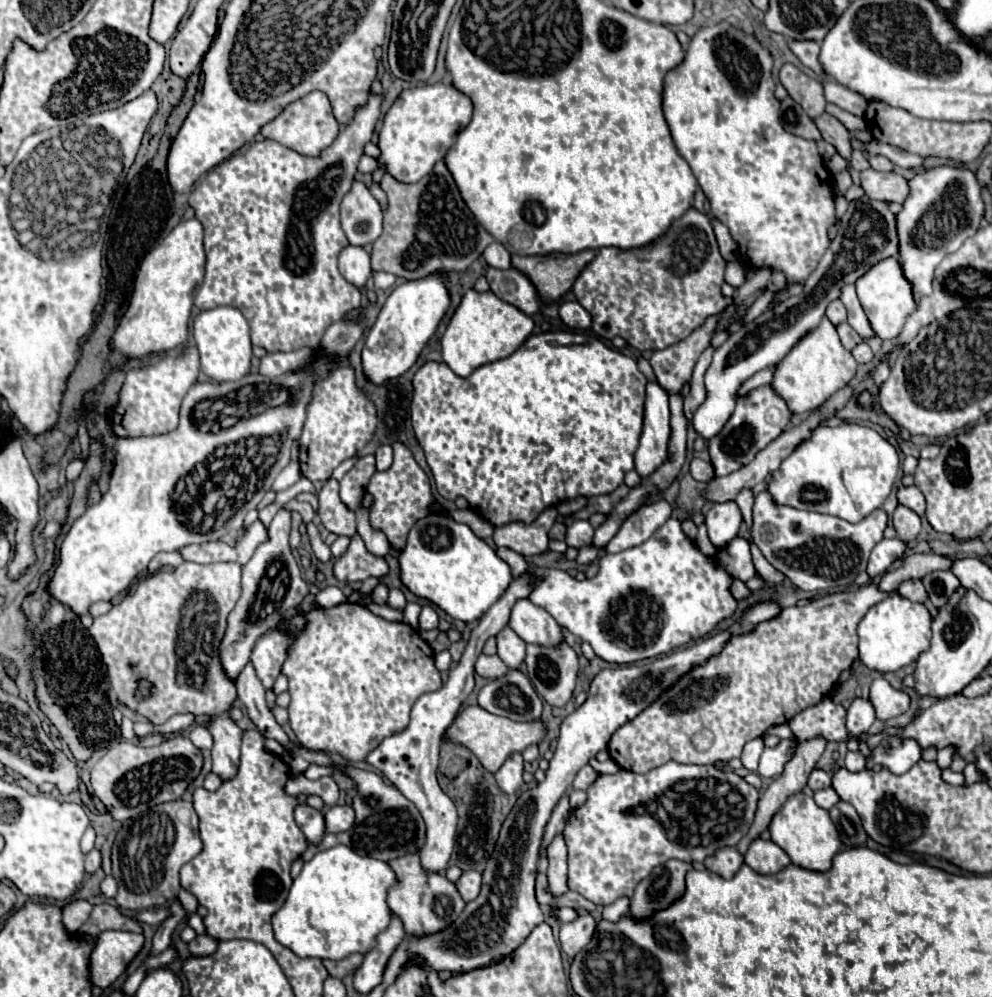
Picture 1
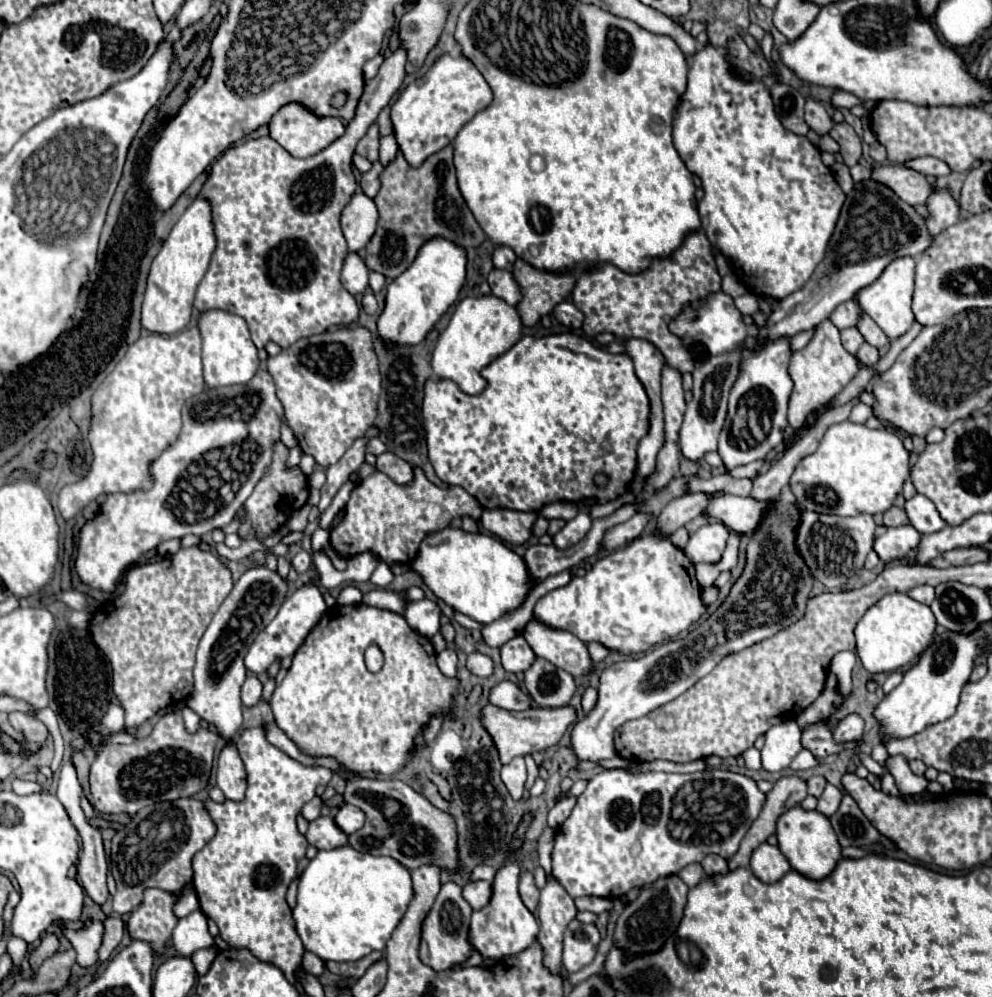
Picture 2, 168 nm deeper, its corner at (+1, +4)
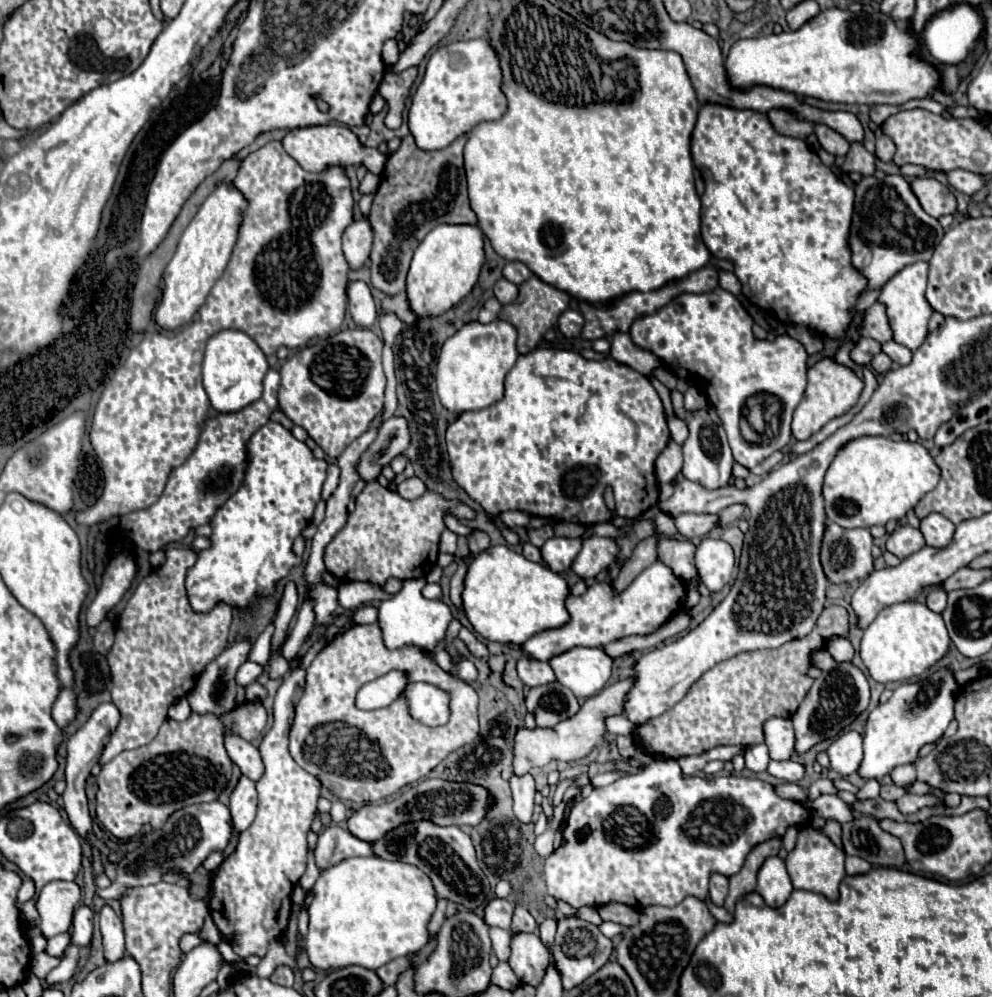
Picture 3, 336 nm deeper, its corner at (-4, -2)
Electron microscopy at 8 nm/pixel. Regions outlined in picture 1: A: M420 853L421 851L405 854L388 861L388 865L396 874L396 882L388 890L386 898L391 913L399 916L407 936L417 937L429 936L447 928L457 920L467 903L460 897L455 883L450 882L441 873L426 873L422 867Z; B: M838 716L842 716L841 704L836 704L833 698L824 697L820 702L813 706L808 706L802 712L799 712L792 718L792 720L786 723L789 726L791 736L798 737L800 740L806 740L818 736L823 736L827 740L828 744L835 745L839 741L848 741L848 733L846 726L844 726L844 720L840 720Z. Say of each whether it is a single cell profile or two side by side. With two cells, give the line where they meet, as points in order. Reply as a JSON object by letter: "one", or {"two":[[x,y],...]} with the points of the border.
{"A":"one","B":"one"}

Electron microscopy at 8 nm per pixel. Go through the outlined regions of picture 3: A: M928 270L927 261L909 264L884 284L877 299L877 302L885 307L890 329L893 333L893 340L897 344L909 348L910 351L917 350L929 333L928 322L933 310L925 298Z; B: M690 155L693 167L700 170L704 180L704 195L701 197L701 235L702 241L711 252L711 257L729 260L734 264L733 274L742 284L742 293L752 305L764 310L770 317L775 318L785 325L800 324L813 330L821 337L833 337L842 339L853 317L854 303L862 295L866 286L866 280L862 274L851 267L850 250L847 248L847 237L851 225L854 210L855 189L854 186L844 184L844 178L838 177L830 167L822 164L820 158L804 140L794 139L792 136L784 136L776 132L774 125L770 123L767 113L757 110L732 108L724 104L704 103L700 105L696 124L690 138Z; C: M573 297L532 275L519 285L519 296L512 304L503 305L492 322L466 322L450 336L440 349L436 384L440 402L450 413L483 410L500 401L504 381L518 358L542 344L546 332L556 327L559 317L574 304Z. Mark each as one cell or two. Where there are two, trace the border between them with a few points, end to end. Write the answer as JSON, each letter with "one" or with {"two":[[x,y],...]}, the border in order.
{"A":"one","B":"one","C":{"two":[[496,317],[505,319],[515,328],[517,332],[516,349],[519,354]]}}

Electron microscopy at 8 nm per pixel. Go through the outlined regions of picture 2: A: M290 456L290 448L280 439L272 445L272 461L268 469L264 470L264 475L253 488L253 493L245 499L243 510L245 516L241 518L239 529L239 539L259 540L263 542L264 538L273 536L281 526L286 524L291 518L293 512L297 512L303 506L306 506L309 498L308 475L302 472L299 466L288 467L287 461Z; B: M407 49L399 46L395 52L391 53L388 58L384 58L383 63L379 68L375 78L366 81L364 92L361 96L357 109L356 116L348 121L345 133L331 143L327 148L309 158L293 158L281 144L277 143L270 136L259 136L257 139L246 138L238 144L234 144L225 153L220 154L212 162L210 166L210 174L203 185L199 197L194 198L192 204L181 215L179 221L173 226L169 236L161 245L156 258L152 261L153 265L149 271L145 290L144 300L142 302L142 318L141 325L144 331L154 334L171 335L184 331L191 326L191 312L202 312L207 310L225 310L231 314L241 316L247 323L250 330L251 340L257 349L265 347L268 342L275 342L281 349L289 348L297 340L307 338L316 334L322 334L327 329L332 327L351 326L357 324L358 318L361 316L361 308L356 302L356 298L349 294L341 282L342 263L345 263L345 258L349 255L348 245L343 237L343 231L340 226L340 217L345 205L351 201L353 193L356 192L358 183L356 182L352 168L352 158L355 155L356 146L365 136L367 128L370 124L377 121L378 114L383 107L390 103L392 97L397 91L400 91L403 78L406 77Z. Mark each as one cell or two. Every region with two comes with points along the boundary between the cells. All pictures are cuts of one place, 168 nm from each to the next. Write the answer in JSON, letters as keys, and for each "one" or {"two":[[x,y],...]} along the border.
{"A":"one","B":{"two":[[199,197],[204,197],[211,206],[216,245],[206,272],[195,290],[195,311]]}}

